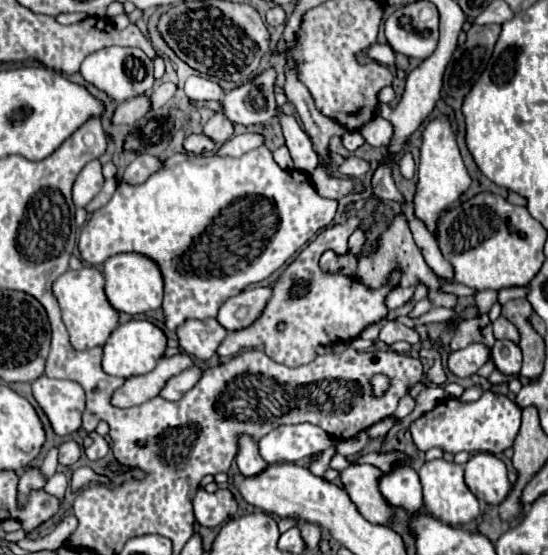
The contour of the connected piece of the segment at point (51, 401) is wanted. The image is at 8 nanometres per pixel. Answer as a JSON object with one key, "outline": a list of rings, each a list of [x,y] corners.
{"outline":[[[40,376],[32,382],[32,392],[58,436],[68,436],[80,430],[86,404],[86,394],[80,384]]]}

